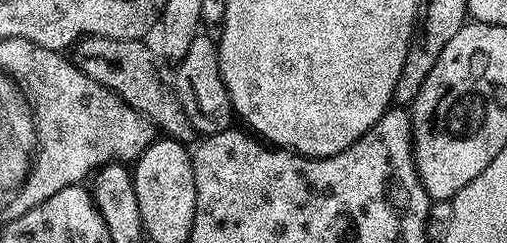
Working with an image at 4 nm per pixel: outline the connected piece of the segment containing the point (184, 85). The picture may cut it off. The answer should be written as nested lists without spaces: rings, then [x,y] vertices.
[[[200,34],[193,38],[189,50],[177,61],[174,69],[177,94],[181,98],[181,106],[185,114],[189,114],[189,122],[196,133],[212,136],[232,127],[233,109],[227,93],[225,82],[219,69],[219,45],[216,37],[211,34]]]

